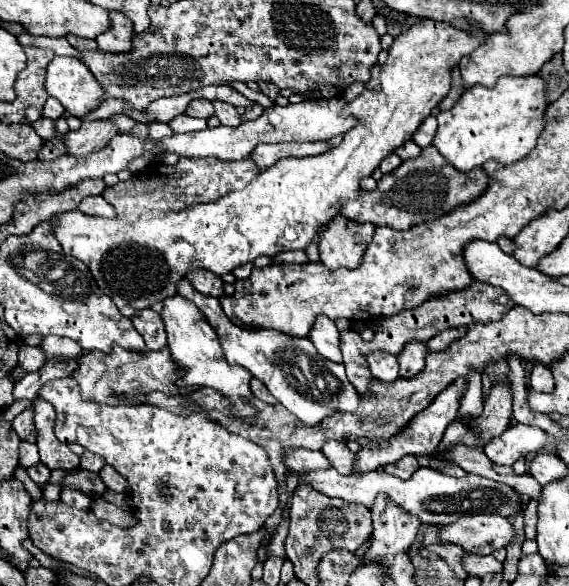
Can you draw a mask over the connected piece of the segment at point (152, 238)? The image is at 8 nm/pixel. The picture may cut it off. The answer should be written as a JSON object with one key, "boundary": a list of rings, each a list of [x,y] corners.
{"boundary":[[[421,19],[409,31],[395,37],[387,61],[381,65],[381,89],[379,91],[363,91],[355,101],[349,103],[345,113],[351,113],[359,119],[359,125],[343,135],[343,141],[333,147],[331,151],[319,157],[285,157],[273,167],[265,169],[257,175],[247,187],[239,191],[227,193],[223,199],[213,203],[193,205],[179,213],[163,213],[151,215],[145,213],[133,223],[125,223],[121,219],[103,219],[91,217],[79,211],[57,213],[51,219],[53,231],[57,241],[61,243],[63,251],[71,257],[83,261],[93,279],[97,281],[99,289],[109,295],[113,301],[121,305],[121,295],[129,291],[129,287],[147,287],[147,289],[165,289],[165,295],[175,295],[177,281],[183,279],[193,269],[207,269],[215,275],[231,273],[235,267],[255,261],[259,255],[275,257],[283,251],[291,249],[305,249],[311,239],[315,237],[321,225],[329,225],[337,213],[339,199],[355,199],[359,193],[359,179],[369,177],[391,151],[411,139],[417,127],[423,123],[425,117],[431,115],[431,109],[439,105],[439,101],[451,89],[451,71],[459,65],[459,59],[479,45],[487,41],[487,33],[479,29],[479,25],[471,25],[469,31],[455,29],[449,23]]]}

